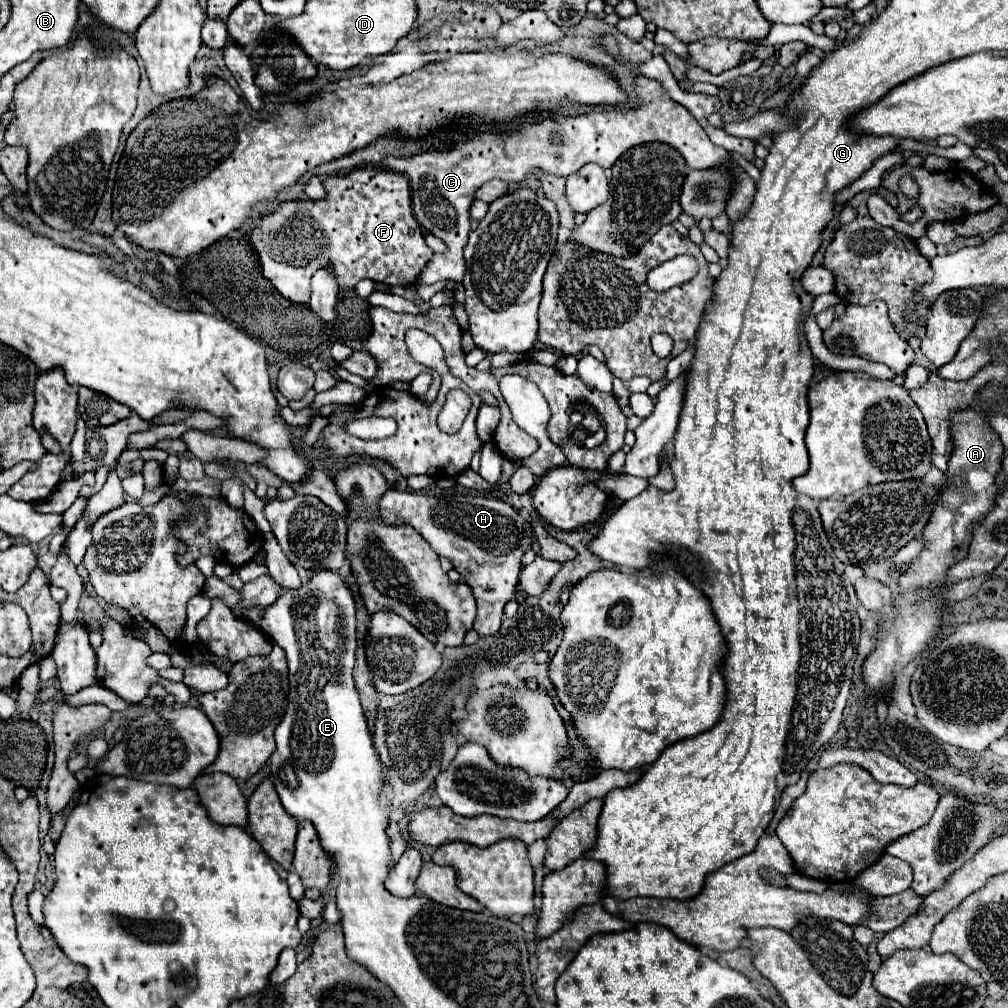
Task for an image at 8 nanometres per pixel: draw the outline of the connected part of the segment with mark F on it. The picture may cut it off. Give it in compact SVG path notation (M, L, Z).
M358 167L358 169L352 169L348 175L344 177L328 177L324 181L324 189L326 189L326 197L324 199L318 199L318 201L282 201L278 203L278 207L272 211L272 213L264 213L260 215L260 221L254 223L254 227L250 227L246 231L246 239L248 243L252 245L252 249L256 251L258 259L260 259L260 267L262 267L262 275L272 281L272 285L276 287L276 291L280 295L284 295L286 299L294 301L294 303L300 303L300 305L306 305L310 301L310 277L314 275L314 271L322 269L322 267L330 267L334 277L336 277L336 283L338 283L338 289L344 291L344 289L354 289L356 283L360 279L372 279L374 283L386 283L386 285L400 285L400 287L410 287L416 283L416 277L422 273L422 269L426 267L426 263L432 259L432 251L428 249L426 241L424 241L424 233L412 213L412 205L410 205L410 183L408 183L408 177L396 173L396 171L390 171L390 169L380 169L380 167Z

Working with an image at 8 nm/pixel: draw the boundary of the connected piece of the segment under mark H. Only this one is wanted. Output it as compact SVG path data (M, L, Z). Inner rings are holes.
M388 489L378 501L378 519L386 525L412 525L440 557L448 557L474 591L478 605L474 629L482 637L494 635L500 629L502 609L516 591L520 559L532 545L528 517L516 513L500 499L480 495L432 497L416 491Z

